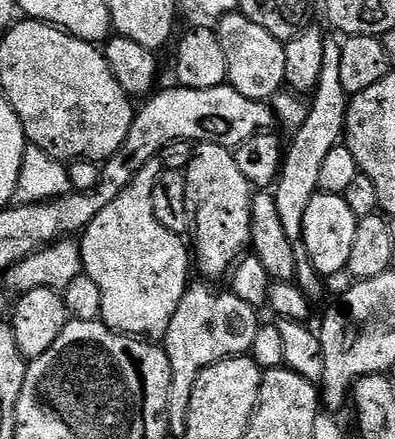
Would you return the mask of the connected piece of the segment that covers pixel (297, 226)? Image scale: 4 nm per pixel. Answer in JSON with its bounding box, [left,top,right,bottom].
[272,38,348,301]

